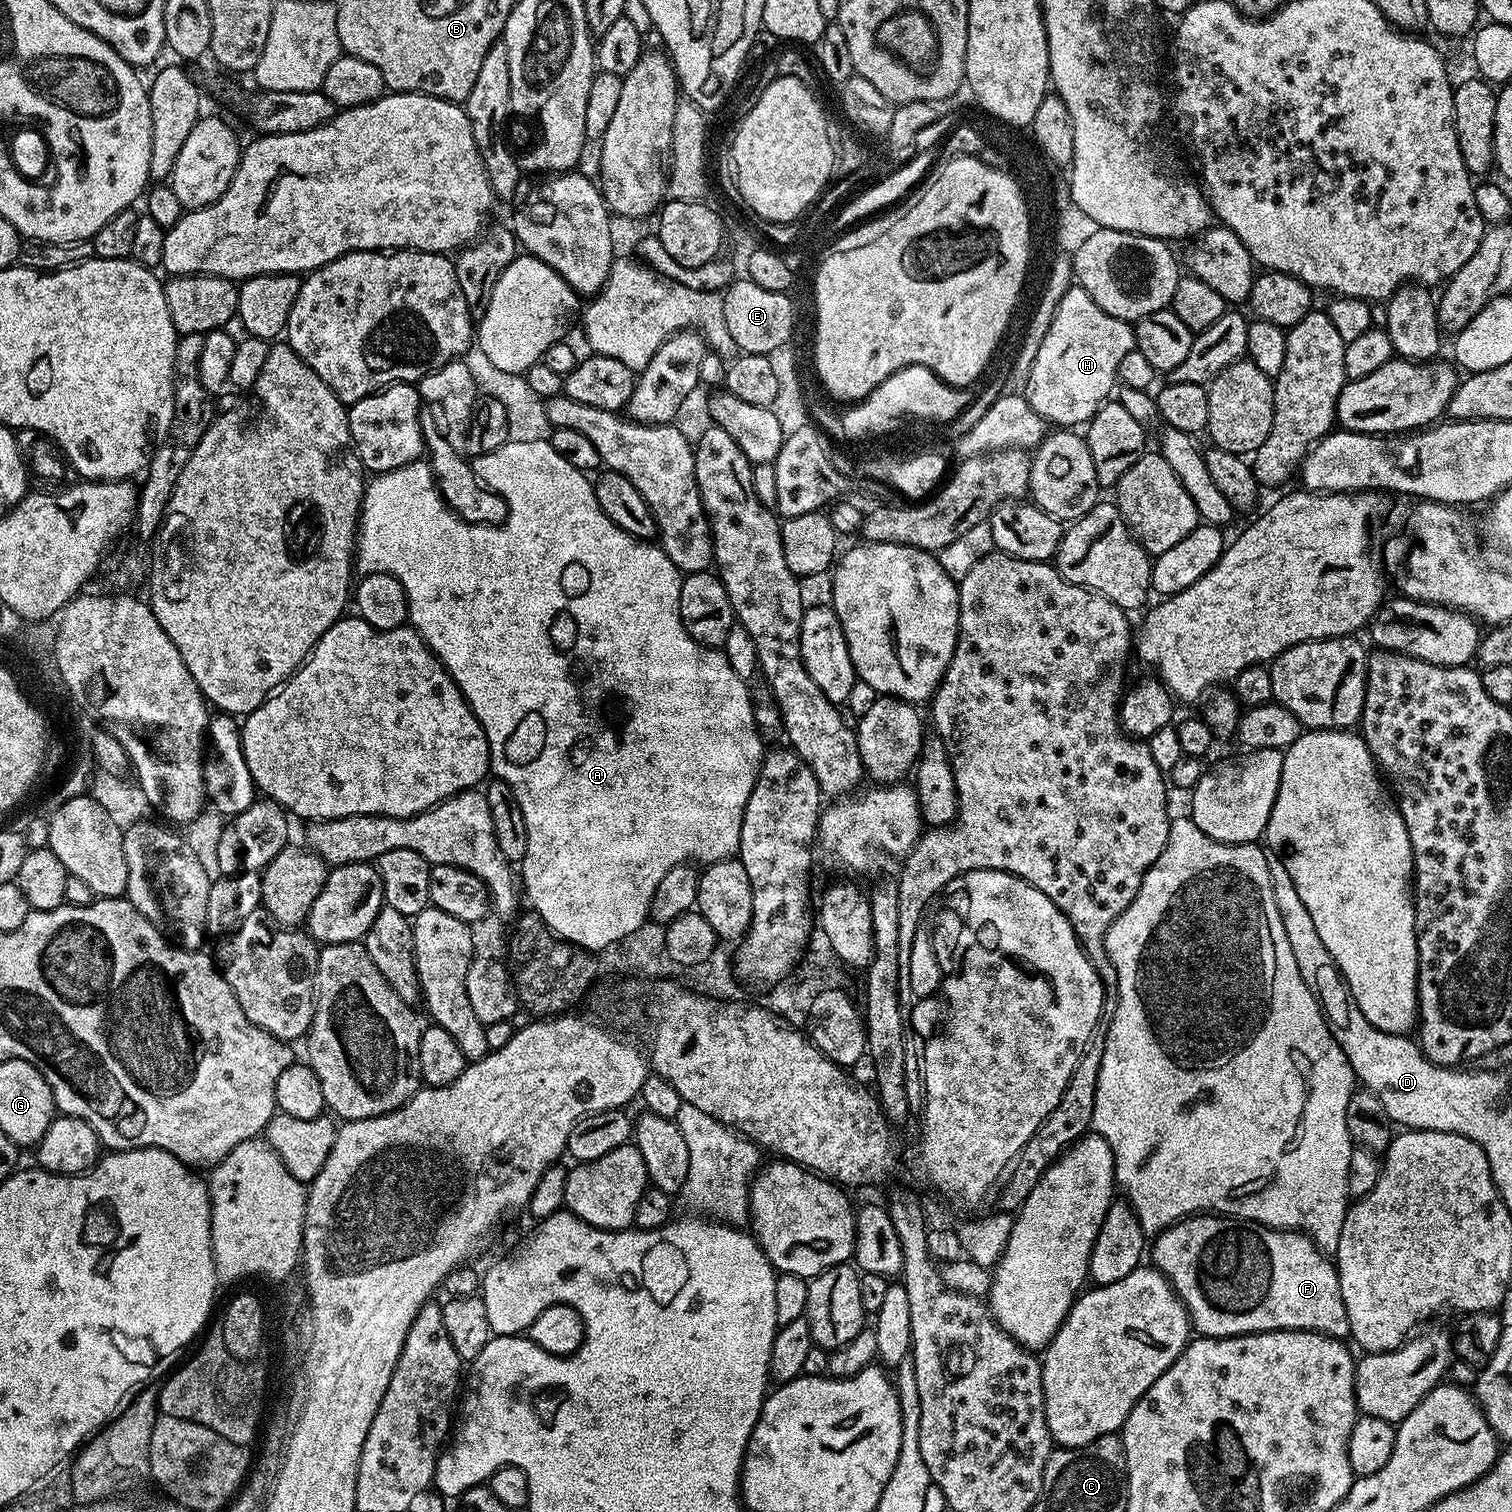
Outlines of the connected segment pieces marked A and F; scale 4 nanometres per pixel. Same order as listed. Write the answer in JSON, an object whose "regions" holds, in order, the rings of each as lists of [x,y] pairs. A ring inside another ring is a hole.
{"regions":[[[[509,440],[508,443],[498,446],[498,450],[490,450],[486,454],[475,457],[471,461],[471,467],[473,474],[483,483],[485,488],[496,492],[508,503],[508,518],[504,523],[489,526],[486,523],[468,523],[462,519],[444,500],[431,463],[427,459],[421,458],[412,464],[402,466],[398,470],[373,475],[367,481],[364,489],[364,502],[360,509],[358,521],[358,539],[354,553],[354,564],[361,573],[388,572],[402,582],[408,598],[408,624],[416,629],[417,634],[424,637],[428,648],[443,662],[444,668],[454,678],[461,694],[464,695],[466,702],[472,708],[472,713],[478,718],[478,722],[488,739],[488,759],[491,775],[495,779],[506,782],[510,786],[510,790],[514,790],[514,798],[518,798],[518,806],[522,806],[522,818],[526,818],[526,854],[523,860],[519,861],[518,876],[522,881],[522,892],[527,903],[528,900],[532,903],[533,910],[540,915],[537,917],[551,932],[555,932],[556,935],[570,941],[571,944],[577,944],[580,948],[587,948],[593,954],[600,954],[600,951],[603,953],[605,950],[611,949],[613,945],[619,943],[627,935],[634,934],[640,926],[650,920],[648,915],[650,902],[654,898],[654,890],[658,890],[658,882],[662,882],[662,877],[666,875],[666,870],[685,862],[697,862],[696,860],[704,860],[703,862],[731,860],[739,853],[742,818],[746,814],[746,802],[750,802],[754,782],[760,773],[760,764],[764,761],[766,755],[766,747],[764,748],[763,742],[760,741],[762,733],[756,726],[754,699],[752,700],[751,694],[748,693],[749,681],[744,680],[738,674],[734,674],[734,669],[724,657],[723,651],[720,648],[707,648],[705,644],[700,644],[686,630],[680,613],[682,582],[684,581],[680,569],[674,566],[674,562],[670,562],[670,558],[664,553],[664,549],[660,547],[659,543],[639,540],[634,534],[622,530],[622,526],[610,522],[610,518],[606,518],[602,506],[598,506],[593,481],[585,473],[579,472],[574,466],[570,466],[570,462],[566,462],[566,458],[562,458],[562,454],[558,454],[558,450],[554,450],[552,443],[547,440],[538,442]]],[[[1197,1214],[1179,1220],[1164,1229],[1155,1237],[1156,1245],[1151,1245],[1151,1263],[1171,1282],[1172,1288],[1186,1306],[1192,1327],[1200,1336],[1249,1336],[1252,1332],[1317,1332],[1323,1336],[1344,1338],[1349,1335],[1346,1306],[1342,1302],[1342,1286],[1336,1273],[1336,1265],[1325,1253],[1317,1248],[1315,1242],[1303,1232],[1289,1232],[1278,1228],[1267,1228],[1265,1224],[1241,1222],[1219,1214]]]]}

